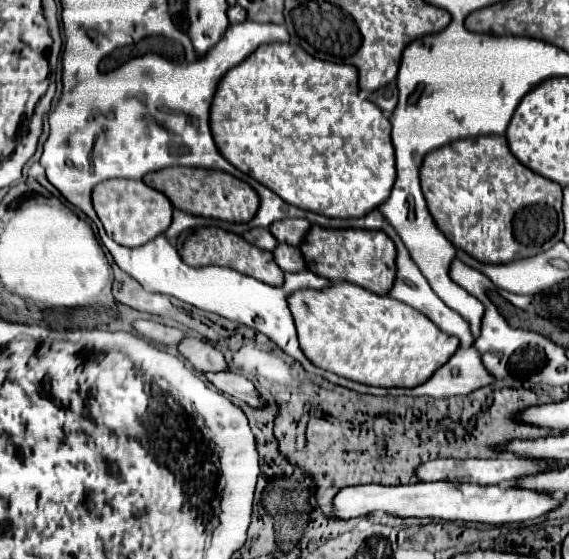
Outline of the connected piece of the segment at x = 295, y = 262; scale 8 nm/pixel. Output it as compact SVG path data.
M279 244L273 250L275 262L283 272L299 272L305 270L305 260L301 256L299 248L289 248L289 244Z

